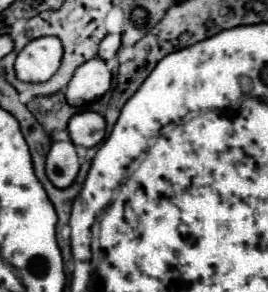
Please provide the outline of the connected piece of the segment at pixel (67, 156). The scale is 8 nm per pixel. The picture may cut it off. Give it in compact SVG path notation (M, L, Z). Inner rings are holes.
M54 142L46 158L46 174L58 188L66 188L74 182L80 162L76 146L72 142Z

